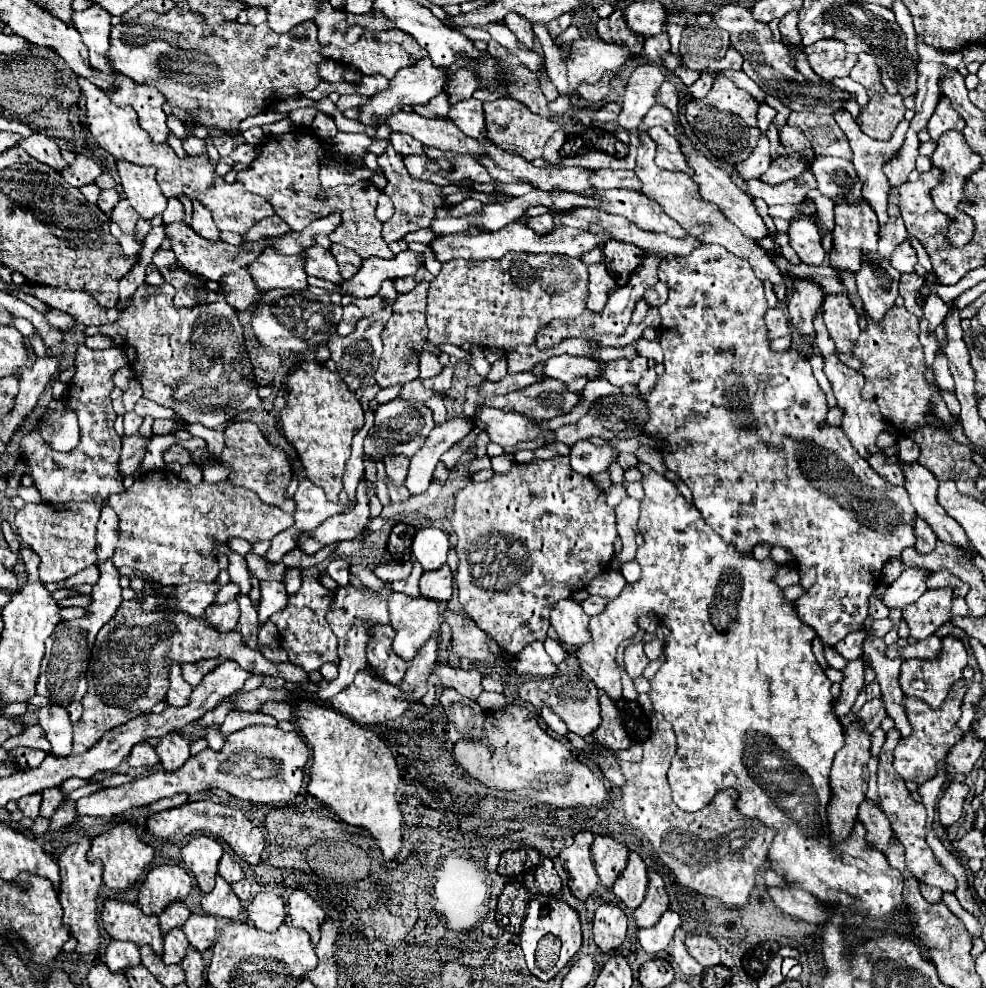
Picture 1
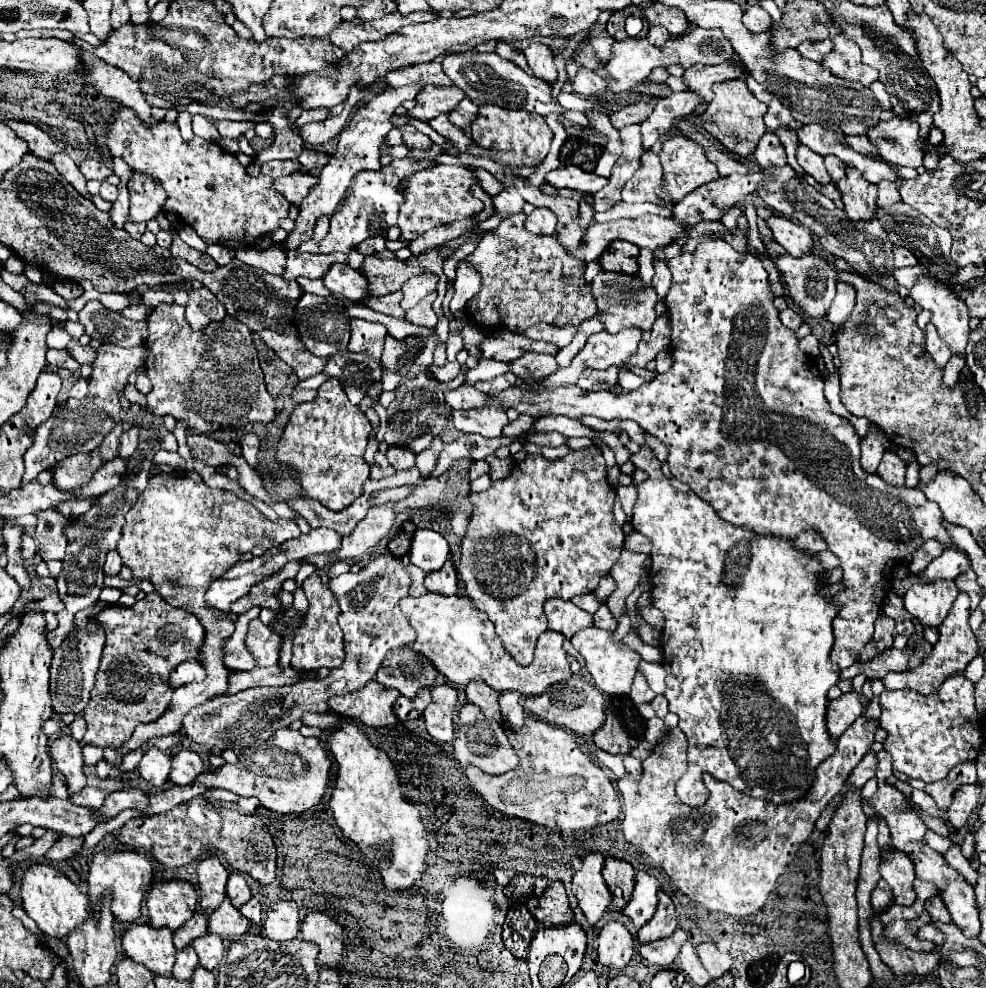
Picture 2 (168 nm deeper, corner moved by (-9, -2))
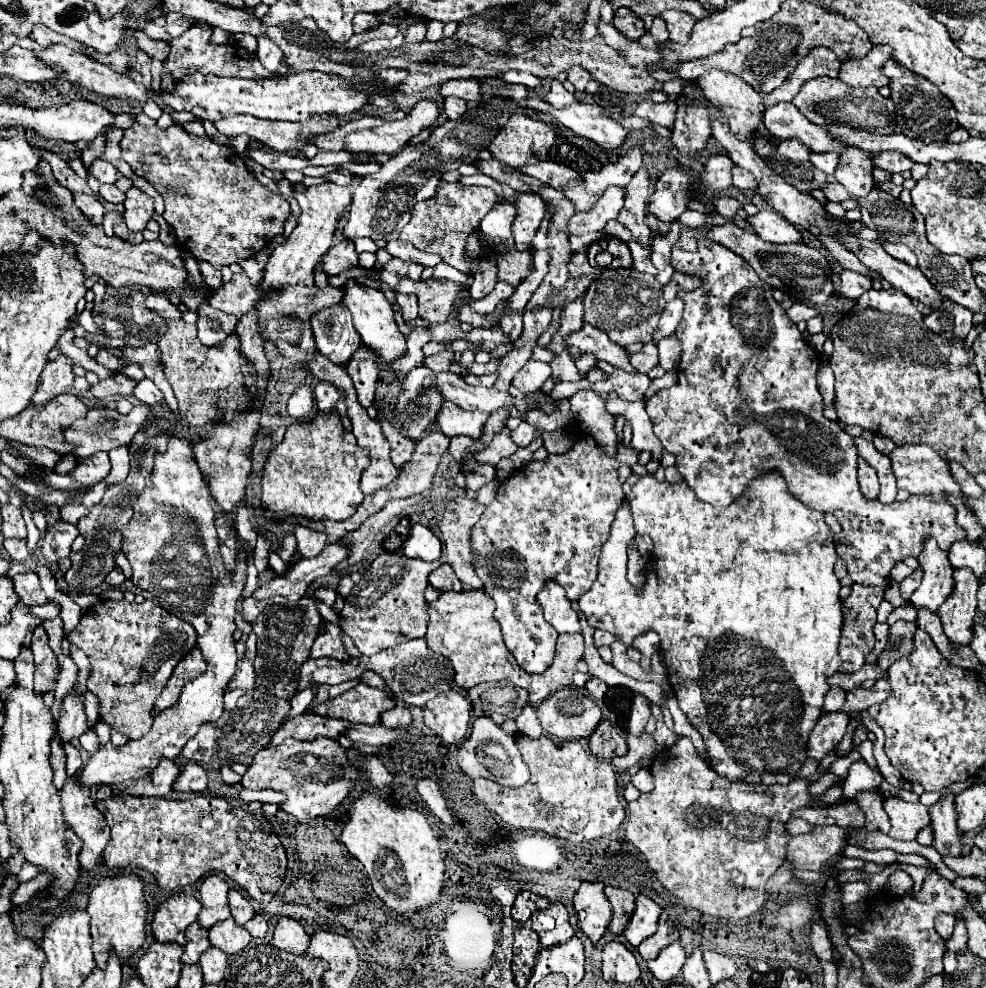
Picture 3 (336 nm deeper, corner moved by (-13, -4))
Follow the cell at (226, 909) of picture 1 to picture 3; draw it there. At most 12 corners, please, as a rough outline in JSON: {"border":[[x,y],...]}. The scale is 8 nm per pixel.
{"border":[[228,918],[210,928],[214,948],[228,956],[242,952],[252,940],[244,926]]}

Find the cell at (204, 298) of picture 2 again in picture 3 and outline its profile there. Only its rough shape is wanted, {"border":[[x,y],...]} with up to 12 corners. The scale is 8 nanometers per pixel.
{"border":[[198,310],[198,338],[216,346],[236,328],[236,316],[214,310]]}

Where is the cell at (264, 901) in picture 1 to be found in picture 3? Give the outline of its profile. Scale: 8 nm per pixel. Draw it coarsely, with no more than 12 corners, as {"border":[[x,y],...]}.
{"border":[[280,918],[272,946],[290,954],[304,954],[310,936],[292,918]]}

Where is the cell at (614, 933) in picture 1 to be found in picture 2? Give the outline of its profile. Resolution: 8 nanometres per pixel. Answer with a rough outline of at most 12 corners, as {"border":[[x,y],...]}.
{"border":[[606,922],[598,936],[598,962],[624,968],[634,938],[622,922]]}

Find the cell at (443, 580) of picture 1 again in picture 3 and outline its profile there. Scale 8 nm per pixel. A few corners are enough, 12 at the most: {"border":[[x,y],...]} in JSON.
{"border":[[448,564],[430,574],[440,592],[460,592],[462,584]]}

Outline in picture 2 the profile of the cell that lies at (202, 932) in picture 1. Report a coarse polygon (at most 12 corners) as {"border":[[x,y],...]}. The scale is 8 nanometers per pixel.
{"border":[[206,932],[192,946],[200,966],[214,970],[224,958],[224,940]]}

